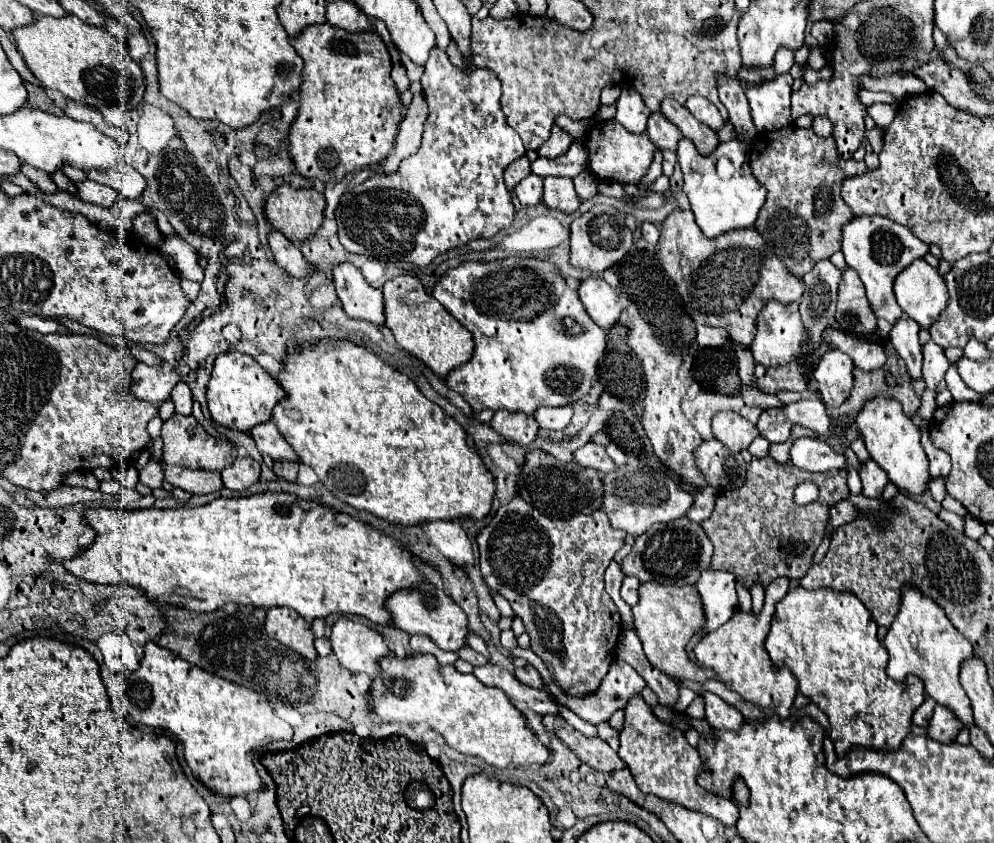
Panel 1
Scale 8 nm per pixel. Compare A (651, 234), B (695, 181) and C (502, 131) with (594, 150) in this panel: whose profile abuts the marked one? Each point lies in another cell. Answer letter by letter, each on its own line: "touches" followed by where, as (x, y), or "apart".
A: apart
B: apart
C: apart

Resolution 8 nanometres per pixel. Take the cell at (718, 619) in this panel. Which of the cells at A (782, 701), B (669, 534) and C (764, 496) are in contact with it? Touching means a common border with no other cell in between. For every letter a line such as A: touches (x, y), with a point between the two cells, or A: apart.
A: touches (724, 623)
B: touches (700, 575)
C: touches (724, 571)

